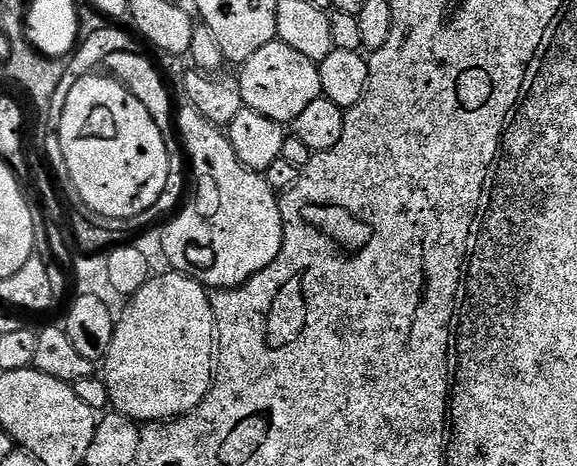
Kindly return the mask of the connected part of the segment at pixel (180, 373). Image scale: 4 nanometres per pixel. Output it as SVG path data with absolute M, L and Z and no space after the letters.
M166 270L163 276L151 278L127 304L117 317L112 346L104 361L106 392L114 403L113 411L132 422L169 422L193 412L210 392L216 371L216 329L207 289L191 276Z

